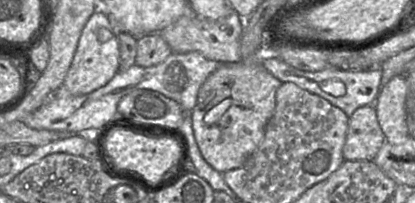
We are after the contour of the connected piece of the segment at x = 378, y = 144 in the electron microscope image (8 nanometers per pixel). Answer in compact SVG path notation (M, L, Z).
M374 105L360 107L349 117L344 160L373 161L385 141Z

